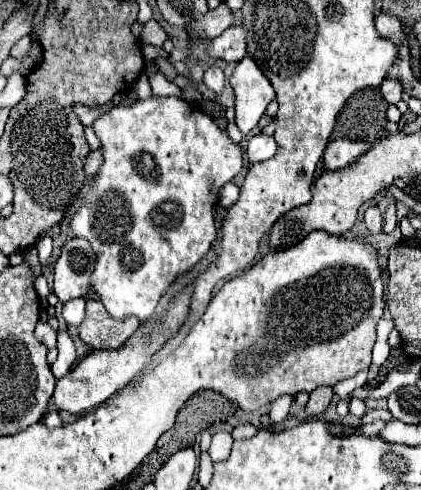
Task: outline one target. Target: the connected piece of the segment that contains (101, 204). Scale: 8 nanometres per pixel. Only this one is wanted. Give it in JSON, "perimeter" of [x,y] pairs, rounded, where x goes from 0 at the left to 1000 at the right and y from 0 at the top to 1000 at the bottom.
{"perimeter":[[[361,196],[352,204],[333,204],[333,208],[318,208],[314,216],[299,216],[299,220],[266,220],[257,233],[238,237],[228,249],[223,249],[223,265],[233,273],[233,282],[242,286],[242,310],[247,310],[247,331],[238,339],[238,347],[228,351],[223,367],[219,367],[219,384],[209,392],[209,404],[204,412],[190,420],[190,429],[176,437],[171,453],[166,453],[166,465],[176,469],[176,478],[185,486],[204,486],[219,502],[219,510],[228,514],[233,522],[233,539],[228,539],[228,551],[223,551],[223,563],[219,563],[219,588],[223,596],[238,604],[242,620],[252,624],[257,641],[271,645],[276,653],[295,653],[299,645],[323,645],[328,653],[352,653],[380,608],[399,596],[399,588],[437,559],[447,559],[470,535],[475,527],[494,514],[494,506],[504,502],[508,486],[513,486],[513,461],[504,453],[504,420],[513,420],[518,412],[518,388],[546,371],[570,347],[575,347],[575,306],[565,294],[556,294],[537,269],[527,269],[504,241],[494,241],[485,229],[456,220],[447,208],[437,204],[423,204],[423,200],[380,200],[380,196]]]}

